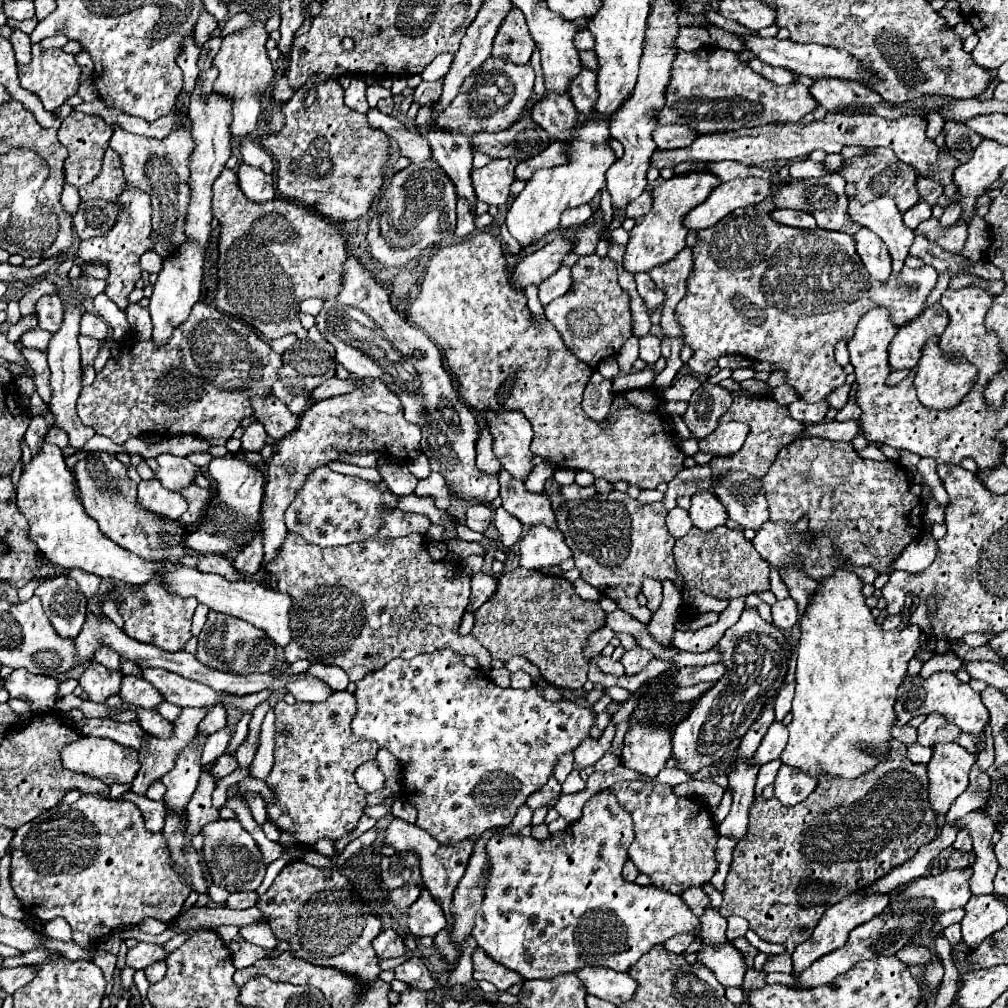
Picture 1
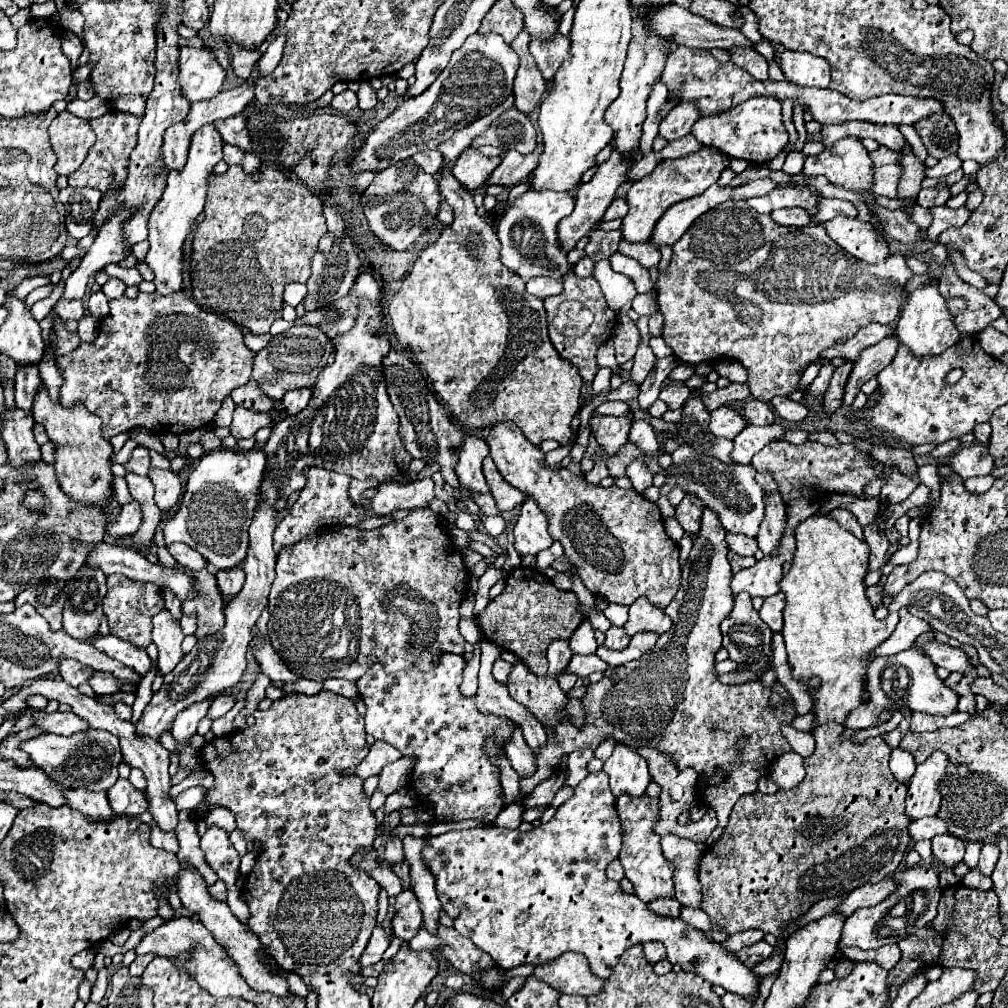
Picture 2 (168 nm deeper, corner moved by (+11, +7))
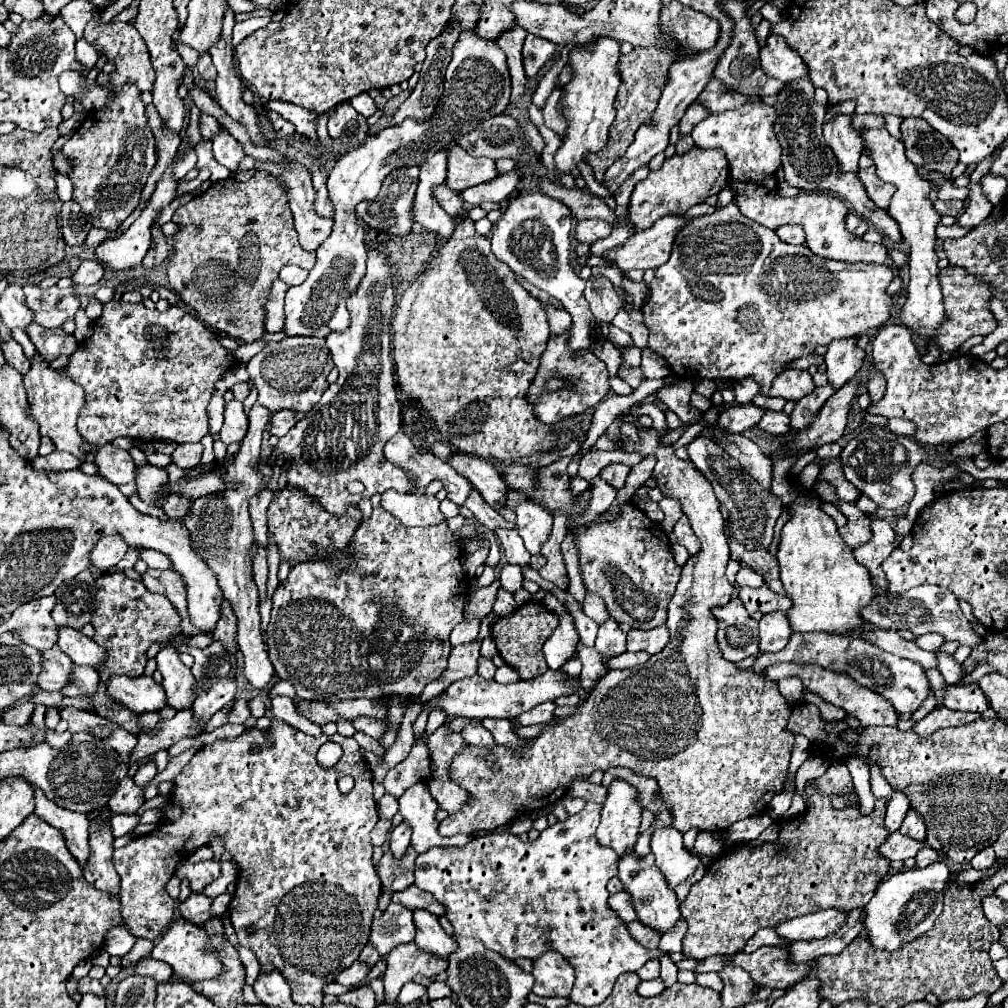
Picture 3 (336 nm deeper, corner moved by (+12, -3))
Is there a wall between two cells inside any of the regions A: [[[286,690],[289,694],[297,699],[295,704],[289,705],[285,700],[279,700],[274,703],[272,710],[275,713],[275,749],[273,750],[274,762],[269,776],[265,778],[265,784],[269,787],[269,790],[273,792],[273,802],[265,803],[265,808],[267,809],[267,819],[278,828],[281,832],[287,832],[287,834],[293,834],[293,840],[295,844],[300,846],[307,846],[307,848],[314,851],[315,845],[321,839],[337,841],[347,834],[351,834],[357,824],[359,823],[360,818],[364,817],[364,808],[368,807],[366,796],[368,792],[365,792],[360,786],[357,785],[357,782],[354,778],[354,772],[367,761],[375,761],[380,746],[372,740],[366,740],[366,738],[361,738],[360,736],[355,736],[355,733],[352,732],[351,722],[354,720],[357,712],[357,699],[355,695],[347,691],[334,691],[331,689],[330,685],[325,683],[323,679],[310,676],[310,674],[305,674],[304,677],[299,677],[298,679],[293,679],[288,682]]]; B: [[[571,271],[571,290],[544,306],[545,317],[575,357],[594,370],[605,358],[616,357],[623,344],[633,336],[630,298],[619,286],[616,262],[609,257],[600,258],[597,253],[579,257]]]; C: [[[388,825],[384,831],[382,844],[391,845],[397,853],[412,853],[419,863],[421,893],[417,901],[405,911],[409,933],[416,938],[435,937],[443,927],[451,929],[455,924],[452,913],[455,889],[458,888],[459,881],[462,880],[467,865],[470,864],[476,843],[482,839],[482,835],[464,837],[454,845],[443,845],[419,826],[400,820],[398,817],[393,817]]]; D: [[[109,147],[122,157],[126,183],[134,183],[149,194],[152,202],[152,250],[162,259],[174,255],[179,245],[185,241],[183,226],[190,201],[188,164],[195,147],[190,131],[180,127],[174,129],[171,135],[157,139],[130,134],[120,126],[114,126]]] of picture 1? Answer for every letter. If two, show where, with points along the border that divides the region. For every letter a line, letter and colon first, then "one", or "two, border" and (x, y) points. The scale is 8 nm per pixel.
A: two, border (333, 690), (322, 701), (297, 701)
B: one
C: two, border (422, 888), (439, 905), (439, 909), (443, 913), (445, 925)
D: one

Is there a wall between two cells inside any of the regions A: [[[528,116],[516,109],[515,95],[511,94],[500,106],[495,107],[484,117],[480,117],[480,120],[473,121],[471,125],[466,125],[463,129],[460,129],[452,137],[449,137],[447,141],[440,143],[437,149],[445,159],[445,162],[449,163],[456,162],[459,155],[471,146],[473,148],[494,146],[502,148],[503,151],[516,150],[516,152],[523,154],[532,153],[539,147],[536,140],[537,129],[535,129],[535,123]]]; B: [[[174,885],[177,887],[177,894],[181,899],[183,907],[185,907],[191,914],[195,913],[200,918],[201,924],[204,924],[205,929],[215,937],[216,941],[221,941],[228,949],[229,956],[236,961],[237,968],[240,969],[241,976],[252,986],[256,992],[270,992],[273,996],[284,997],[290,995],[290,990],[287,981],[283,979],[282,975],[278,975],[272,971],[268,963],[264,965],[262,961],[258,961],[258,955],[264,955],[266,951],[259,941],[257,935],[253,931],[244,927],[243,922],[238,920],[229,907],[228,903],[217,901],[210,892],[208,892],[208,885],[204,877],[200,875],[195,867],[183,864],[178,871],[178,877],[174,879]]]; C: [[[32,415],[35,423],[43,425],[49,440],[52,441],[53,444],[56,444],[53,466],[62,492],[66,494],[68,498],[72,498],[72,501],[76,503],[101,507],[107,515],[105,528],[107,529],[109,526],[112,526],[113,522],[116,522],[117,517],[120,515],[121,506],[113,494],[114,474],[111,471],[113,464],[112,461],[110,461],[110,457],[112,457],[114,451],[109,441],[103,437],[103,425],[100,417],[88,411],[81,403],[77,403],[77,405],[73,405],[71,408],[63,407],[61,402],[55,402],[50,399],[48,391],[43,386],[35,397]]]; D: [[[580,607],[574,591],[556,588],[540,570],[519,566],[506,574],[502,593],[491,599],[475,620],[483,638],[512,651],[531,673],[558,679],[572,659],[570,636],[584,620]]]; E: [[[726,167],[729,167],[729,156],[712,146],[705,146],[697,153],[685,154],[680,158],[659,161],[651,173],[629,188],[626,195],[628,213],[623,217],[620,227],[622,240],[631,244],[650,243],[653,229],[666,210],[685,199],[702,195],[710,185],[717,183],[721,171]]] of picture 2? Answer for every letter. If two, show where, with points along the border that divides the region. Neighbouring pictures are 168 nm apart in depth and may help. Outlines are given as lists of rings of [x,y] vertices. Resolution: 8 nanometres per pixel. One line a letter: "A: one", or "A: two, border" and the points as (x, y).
A: two, border (514, 106), (503, 112), (485, 131), (472, 141), (471, 145)
B: one
C: one
D: two, border (568, 640), (564, 637), (558, 637), (548, 644), (546, 650), (547, 675)
E: one

